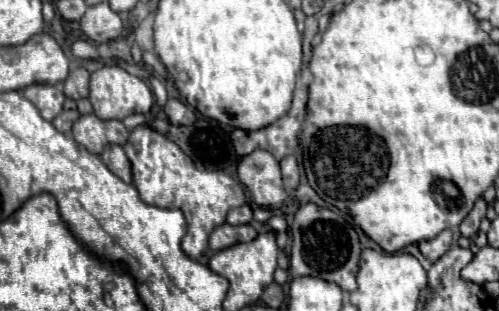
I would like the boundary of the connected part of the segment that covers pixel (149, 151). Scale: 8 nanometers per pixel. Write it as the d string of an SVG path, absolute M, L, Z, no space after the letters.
M138 126L130 132L124 152L132 162L132 184L146 204L158 208L178 208L184 212L188 234L182 240L182 250L188 258L198 260L208 248L208 236L214 228L226 222L230 208L246 204L242 184L238 184L224 170L198 170L194 162L172 144L166 136L150 126Z

